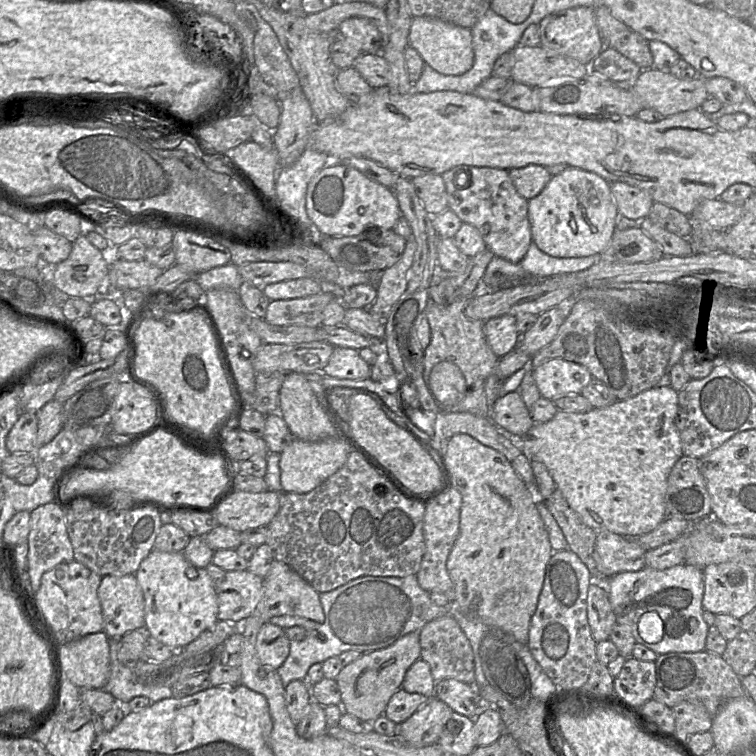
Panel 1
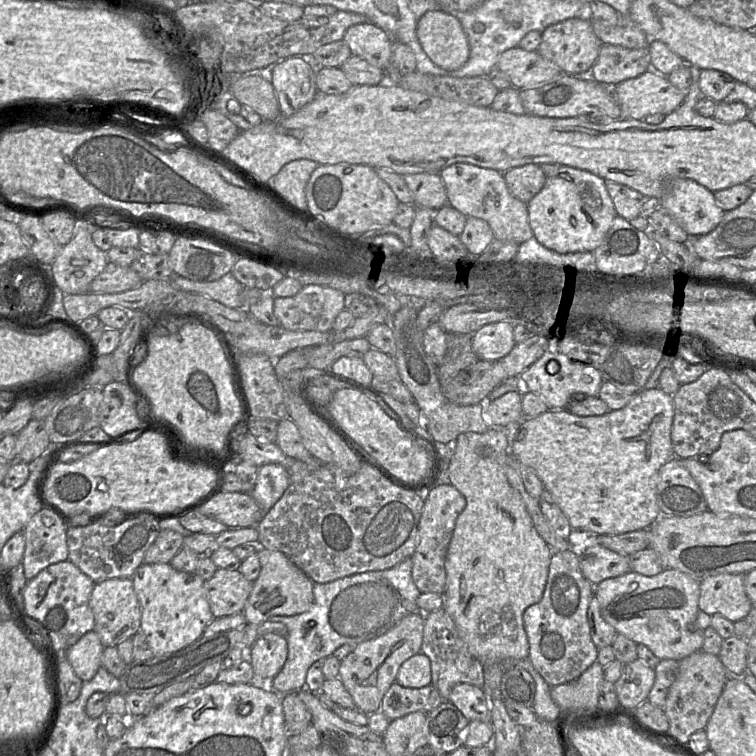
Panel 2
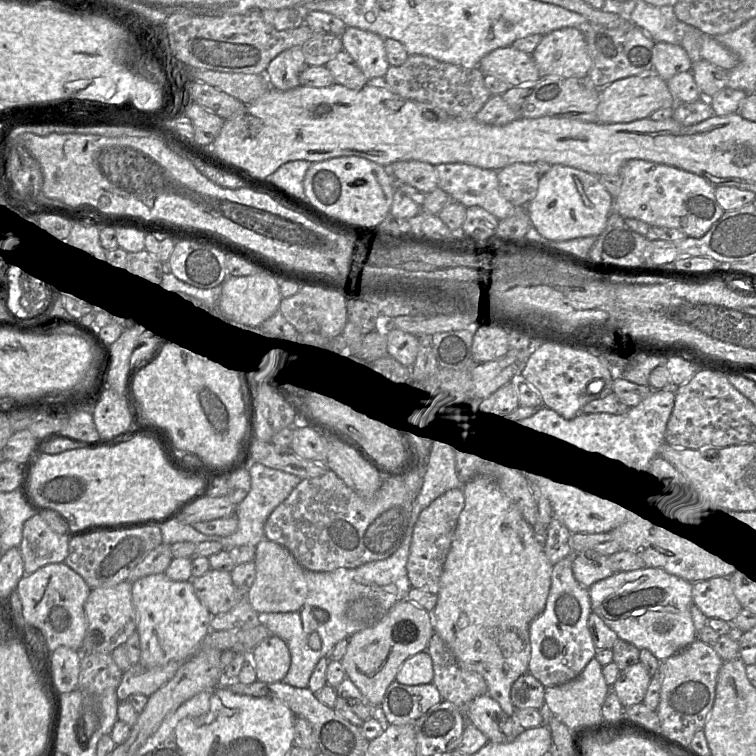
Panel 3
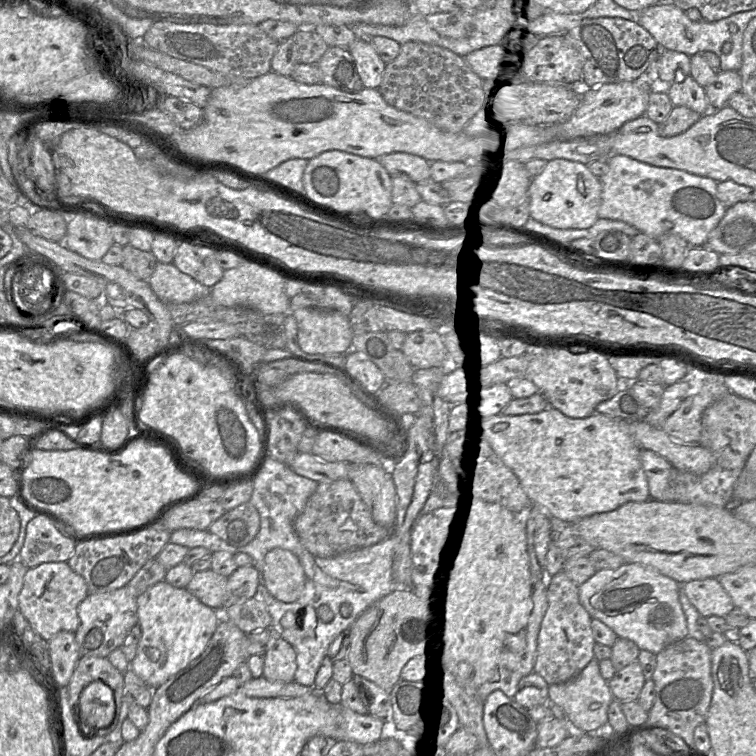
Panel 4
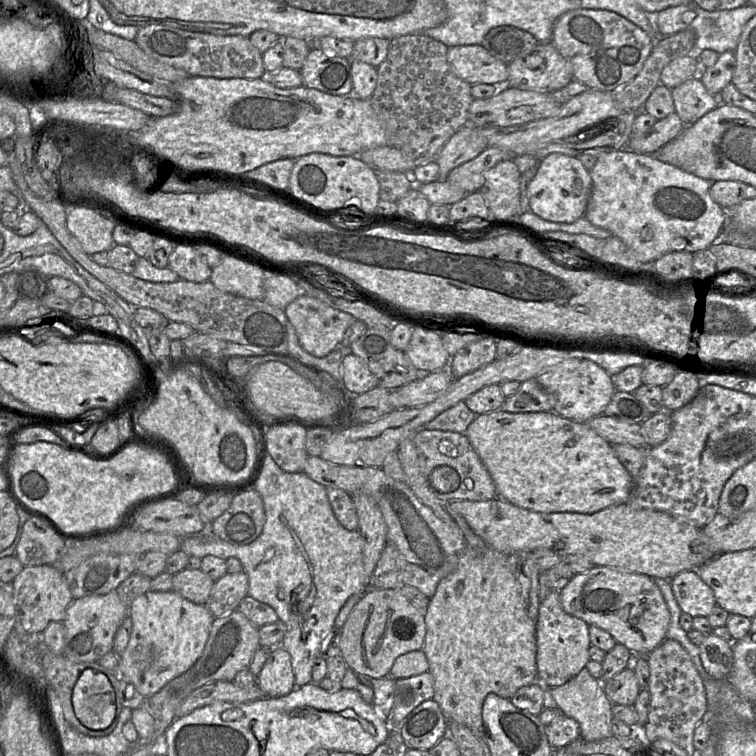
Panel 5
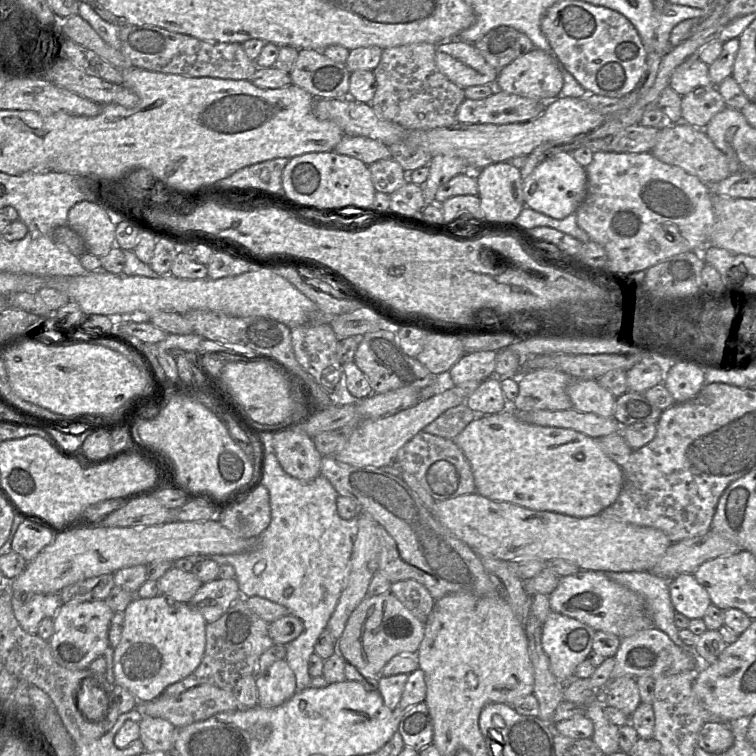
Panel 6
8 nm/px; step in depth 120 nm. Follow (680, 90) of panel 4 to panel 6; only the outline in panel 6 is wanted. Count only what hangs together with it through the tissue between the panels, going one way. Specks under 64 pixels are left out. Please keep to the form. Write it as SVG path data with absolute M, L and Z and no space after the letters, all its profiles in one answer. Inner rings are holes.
M715 86L701 87L681 97L681 122L705 128L725 108L727 105Z

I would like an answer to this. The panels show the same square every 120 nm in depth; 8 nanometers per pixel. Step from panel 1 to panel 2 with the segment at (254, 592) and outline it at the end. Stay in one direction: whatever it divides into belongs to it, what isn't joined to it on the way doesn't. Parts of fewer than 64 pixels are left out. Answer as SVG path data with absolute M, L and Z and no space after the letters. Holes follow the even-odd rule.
M218 568L213 577L205 581L213 616L221 618L243 612L253 584L238 570Z

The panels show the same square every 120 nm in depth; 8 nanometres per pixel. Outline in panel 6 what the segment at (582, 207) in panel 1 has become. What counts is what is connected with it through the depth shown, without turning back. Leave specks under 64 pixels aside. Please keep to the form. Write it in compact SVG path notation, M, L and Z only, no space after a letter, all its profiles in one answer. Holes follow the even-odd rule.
M558 152L541 161L523 181L525 206L553 219L576 213L587 196L587 174L569 152Z

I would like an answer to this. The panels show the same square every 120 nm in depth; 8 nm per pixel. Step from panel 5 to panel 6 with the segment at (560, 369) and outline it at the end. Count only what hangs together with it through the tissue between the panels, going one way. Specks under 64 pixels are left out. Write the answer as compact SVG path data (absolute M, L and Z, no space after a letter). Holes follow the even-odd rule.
M573 379L567 386L566 393L573 409L604 418L613 417L616 397L597 380Z

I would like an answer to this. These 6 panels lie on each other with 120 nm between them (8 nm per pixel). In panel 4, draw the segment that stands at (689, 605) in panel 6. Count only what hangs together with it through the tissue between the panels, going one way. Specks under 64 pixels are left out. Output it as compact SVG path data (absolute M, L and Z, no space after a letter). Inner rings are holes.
M716 578L692 580L681 584L681 588L704 618L710 616L725 618L735 608L732 598Z

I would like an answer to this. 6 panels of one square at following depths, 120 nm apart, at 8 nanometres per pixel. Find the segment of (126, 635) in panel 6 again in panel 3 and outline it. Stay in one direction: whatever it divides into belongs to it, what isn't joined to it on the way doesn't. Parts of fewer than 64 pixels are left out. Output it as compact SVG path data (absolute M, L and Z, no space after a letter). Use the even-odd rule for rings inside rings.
M165 573L142 577L132 583L132 602L137 612L137 632L140 638L140 665L160 667L170 661L185 661L199 650L199 644L211 631L212 615L198 599L191 581L174 581Z

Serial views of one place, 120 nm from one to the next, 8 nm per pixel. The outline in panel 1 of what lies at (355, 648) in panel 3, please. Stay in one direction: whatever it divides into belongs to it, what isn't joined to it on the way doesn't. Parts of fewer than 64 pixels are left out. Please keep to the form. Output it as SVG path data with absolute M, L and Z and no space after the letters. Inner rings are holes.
M420 631L410 632L386 648L362 653L357 660L344 666L335 679L343 711L367 722L384 715L391 697L401 689L407 670L421 658L419 638Z

